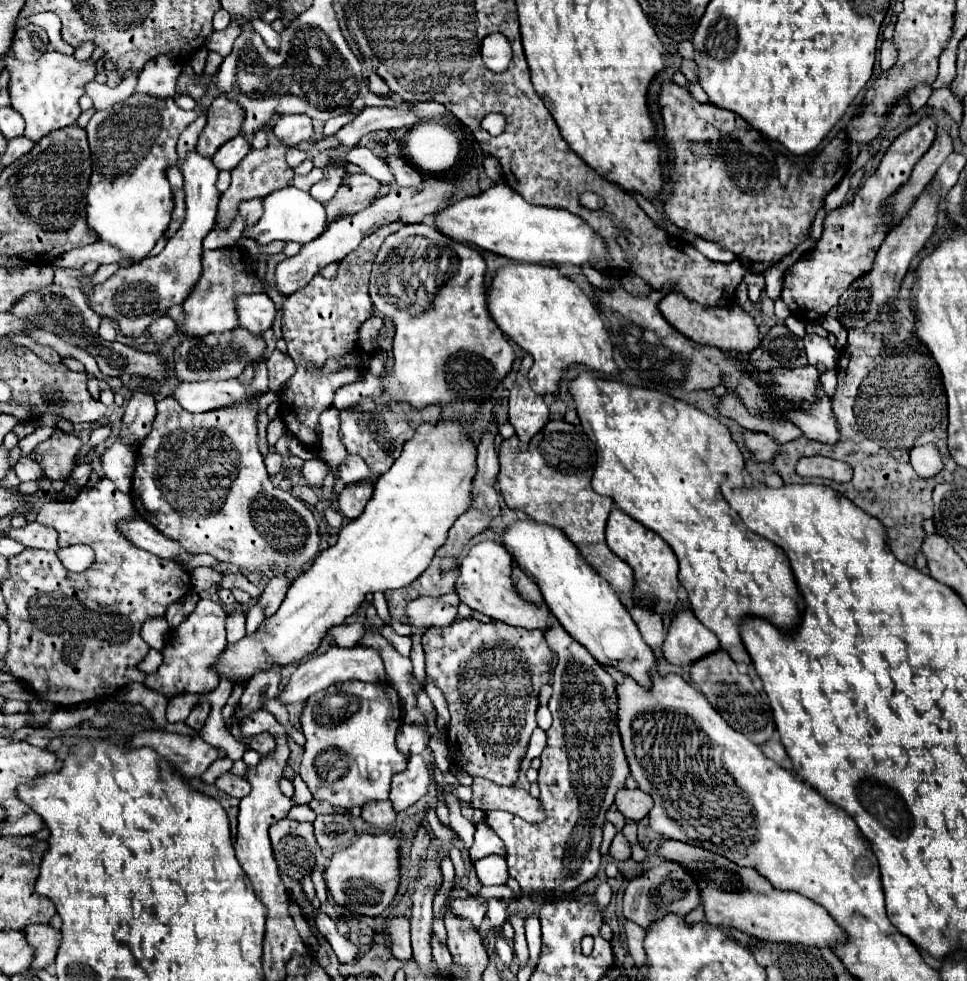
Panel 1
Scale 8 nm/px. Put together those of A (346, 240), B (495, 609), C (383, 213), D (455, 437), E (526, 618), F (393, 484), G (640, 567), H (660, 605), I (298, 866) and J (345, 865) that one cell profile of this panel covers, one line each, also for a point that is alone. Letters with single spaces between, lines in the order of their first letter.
A C
B E
D F
G H
I
J

